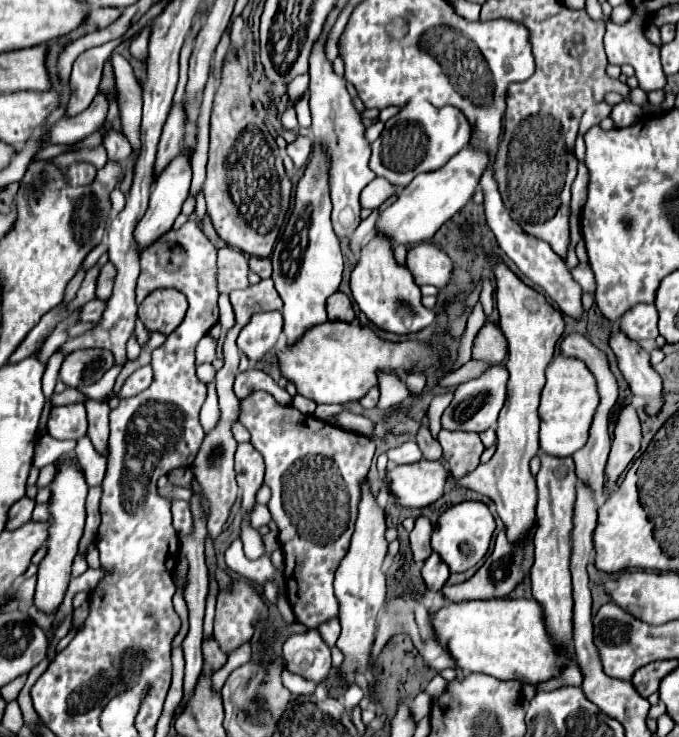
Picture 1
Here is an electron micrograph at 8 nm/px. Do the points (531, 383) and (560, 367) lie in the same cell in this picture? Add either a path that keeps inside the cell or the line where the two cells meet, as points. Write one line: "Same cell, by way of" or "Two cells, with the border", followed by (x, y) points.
Two cells, with the border (541, 452), (539, 446), (540, 418), (538, 409), (541, 392), (546, 382), (545, 370), (554, 357)

